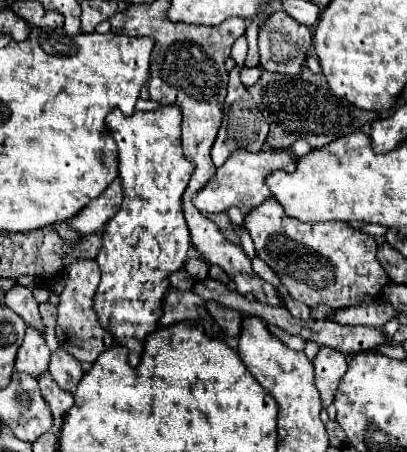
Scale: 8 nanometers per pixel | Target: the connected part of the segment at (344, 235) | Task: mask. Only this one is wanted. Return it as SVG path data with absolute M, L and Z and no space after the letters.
M267 198L245 216L257 256L279 276L293 300L305 302L309 308L325 304L333 310L375 302L381 290L391 282L387 272L377 264L377 242L347 224L299 222L289 218L275 198Z

